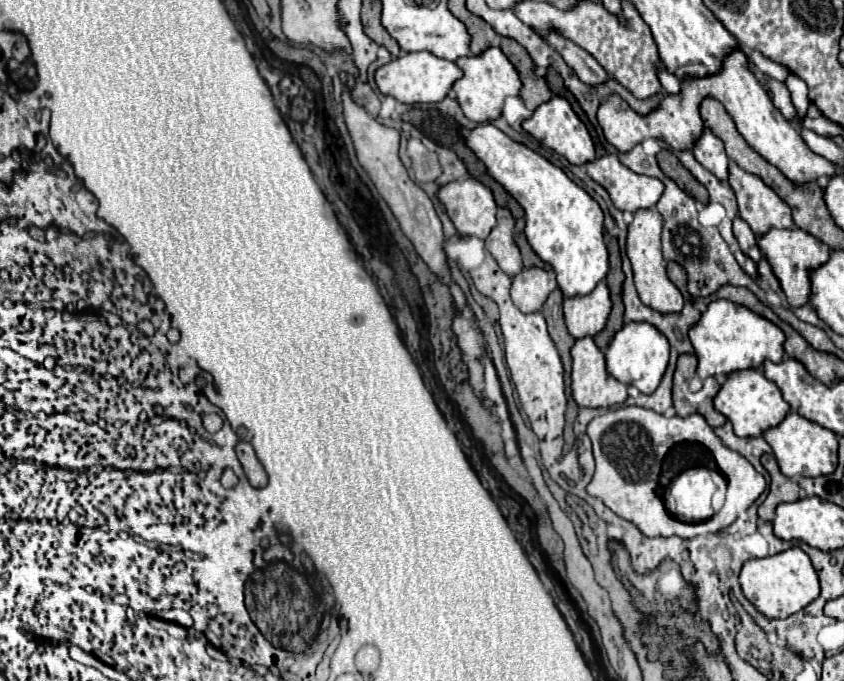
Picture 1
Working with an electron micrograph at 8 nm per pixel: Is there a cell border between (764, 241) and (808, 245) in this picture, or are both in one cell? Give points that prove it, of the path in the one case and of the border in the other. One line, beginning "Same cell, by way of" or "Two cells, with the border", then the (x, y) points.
Same cell, by way of (786, 243)

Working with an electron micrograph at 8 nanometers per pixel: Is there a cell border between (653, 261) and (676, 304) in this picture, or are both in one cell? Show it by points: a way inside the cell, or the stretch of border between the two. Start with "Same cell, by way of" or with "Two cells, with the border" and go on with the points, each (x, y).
Same cell, by way of (665, 301), (673, 305)

